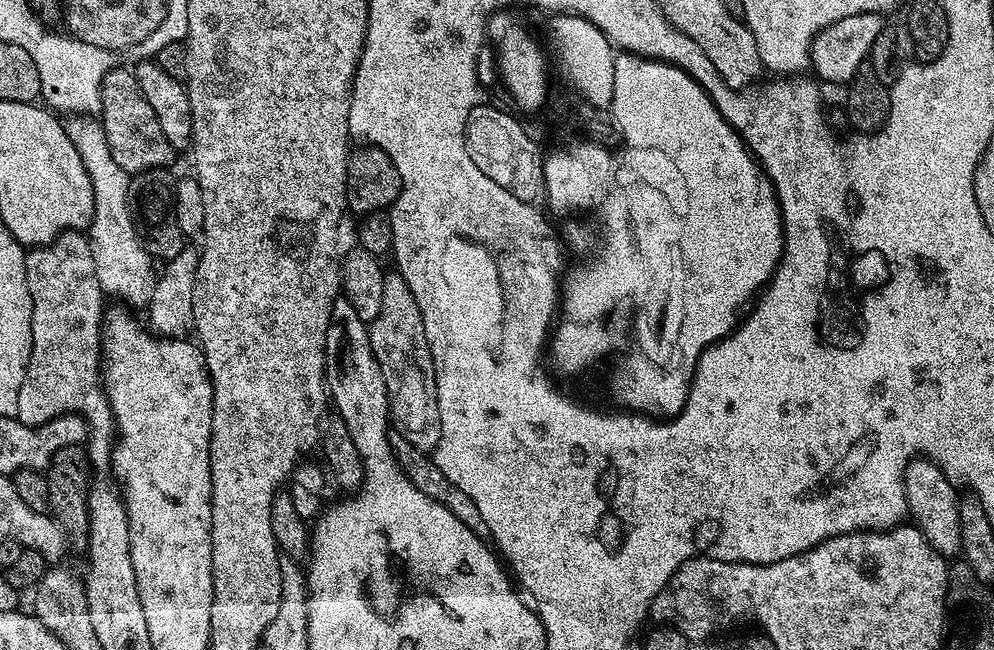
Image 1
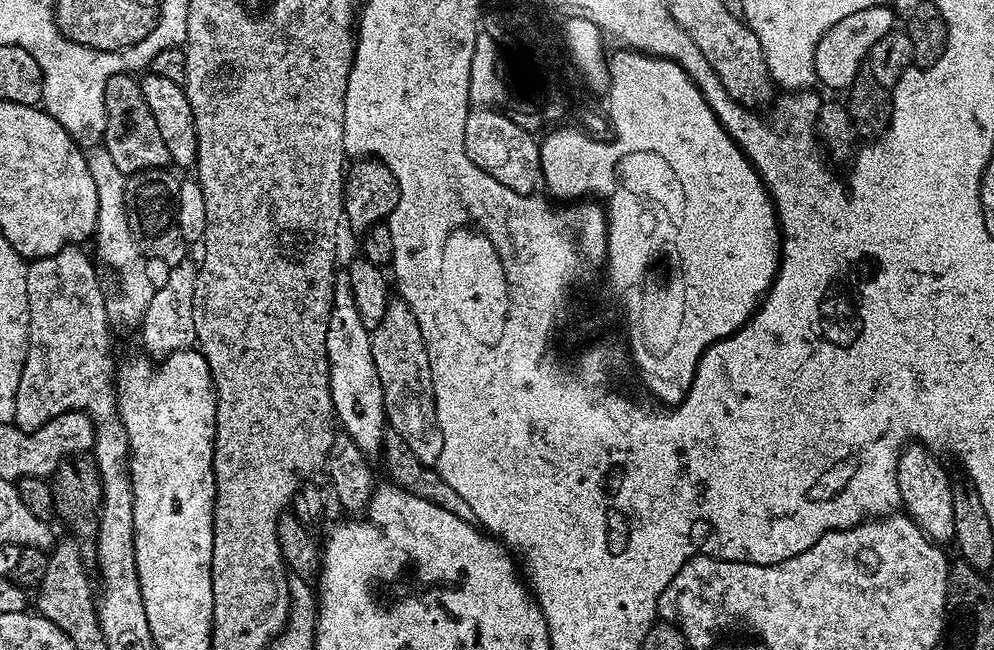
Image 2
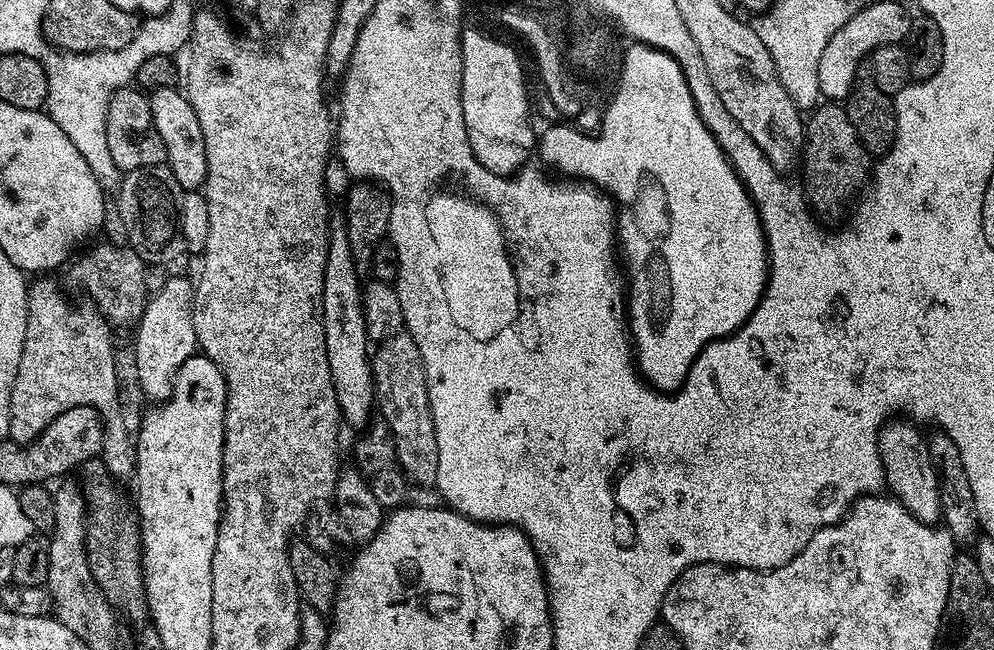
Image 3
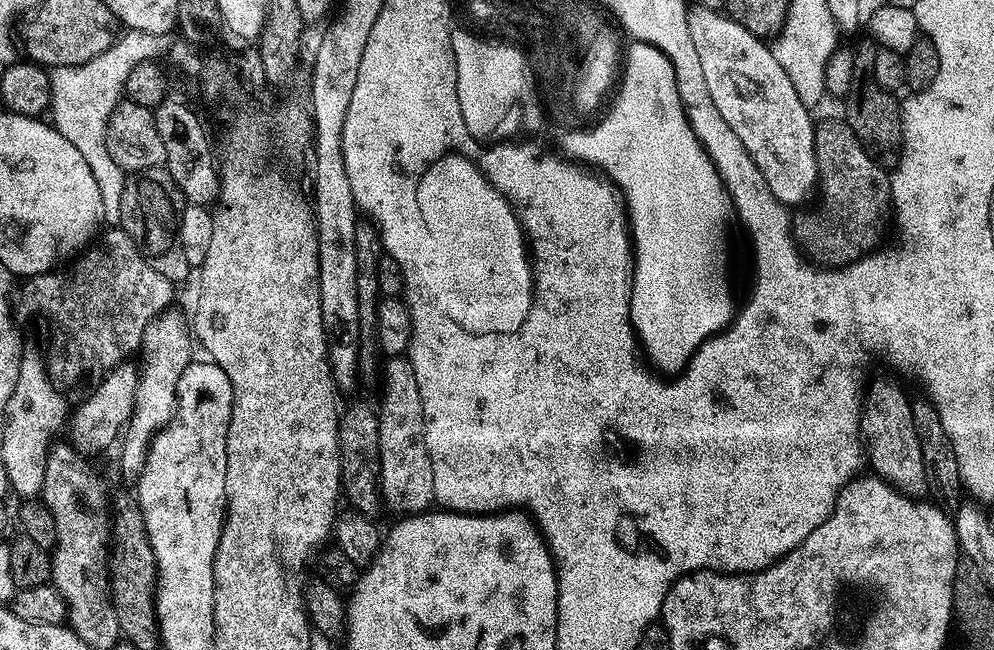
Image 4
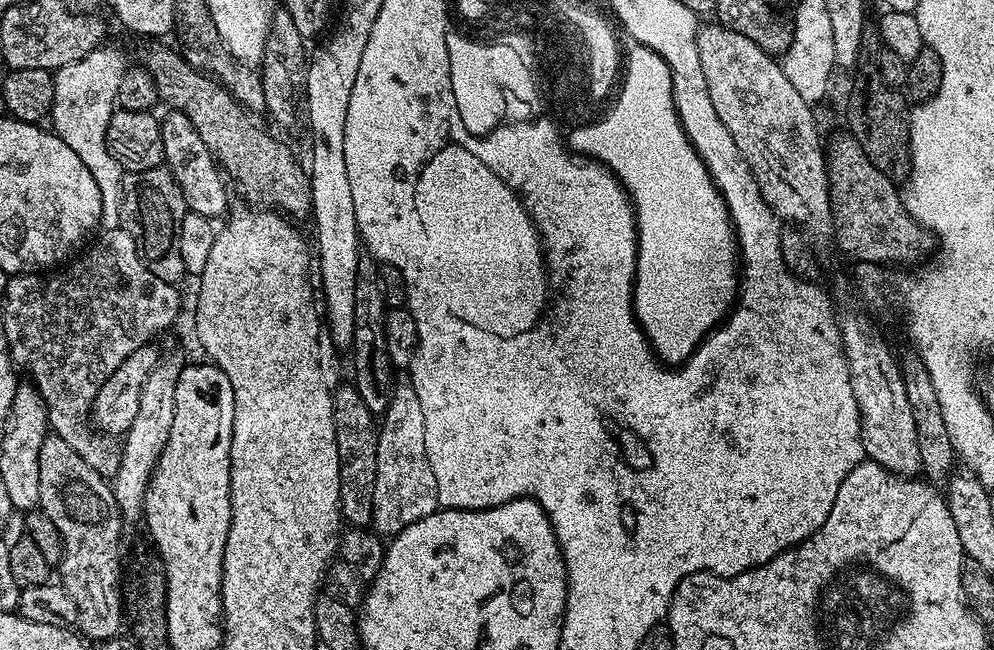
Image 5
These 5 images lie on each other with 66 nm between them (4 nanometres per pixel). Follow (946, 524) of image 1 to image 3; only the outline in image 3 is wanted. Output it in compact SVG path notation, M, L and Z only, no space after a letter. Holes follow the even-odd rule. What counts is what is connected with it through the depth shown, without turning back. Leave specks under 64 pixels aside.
M892 418L880 429L878 447L880 461L884 467L884 482L887 491L900 501L914 518L924 524L935 525L940 515L940 478L932 456L928 453L925 433L920 433L915 423L904 418Z

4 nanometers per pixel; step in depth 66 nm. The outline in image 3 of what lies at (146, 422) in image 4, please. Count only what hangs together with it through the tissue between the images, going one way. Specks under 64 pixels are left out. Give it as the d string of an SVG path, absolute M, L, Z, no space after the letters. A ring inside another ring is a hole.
M172 274L167 277L168 281L161 286L160 289L153 291L148 297L148 303L144 306L144 313L140 315L138 323L135 325L136 331L136 380L140 383L140 388L149 396L150 399L156 400L155 402L163 402L168 399L172 394L172 383L176 380L176 372L182 366L182 362L186 362L186 358L197 355L198 345L196 343L196 335L194 334L194 318L192 317L192 297L194 295L194 284L190 279L187 280L187 275Z

